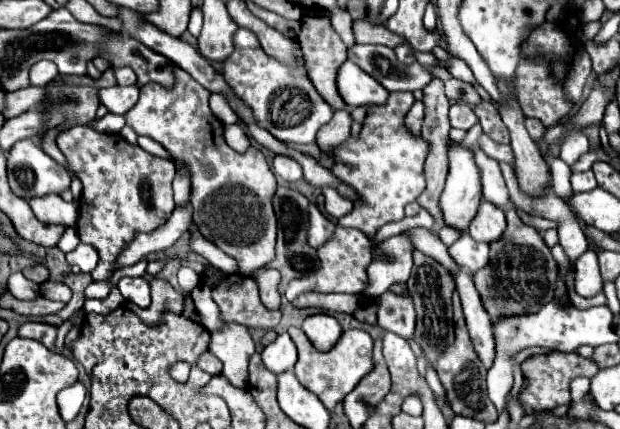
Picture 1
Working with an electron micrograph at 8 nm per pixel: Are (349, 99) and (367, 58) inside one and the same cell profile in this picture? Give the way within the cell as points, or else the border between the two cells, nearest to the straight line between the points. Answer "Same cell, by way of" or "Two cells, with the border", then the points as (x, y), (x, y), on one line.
Two cells, with the border (348, 58), (366, 71), (368, 75), (376, 79), (378, 83), (381, 83), (382, 87), (389, 92)

